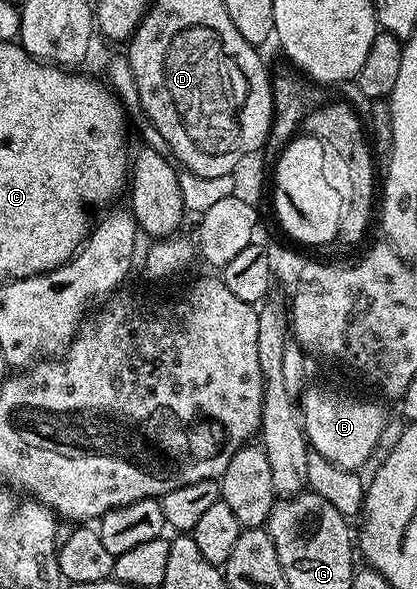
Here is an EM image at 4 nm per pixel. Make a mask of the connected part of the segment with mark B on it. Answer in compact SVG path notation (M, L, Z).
M308 387L301 396L301 419L308 445L320 452L339 468L359 470L370 458L383 436L387 416L379 404L371 400L350 400L347 396L334 396L319 388Z

